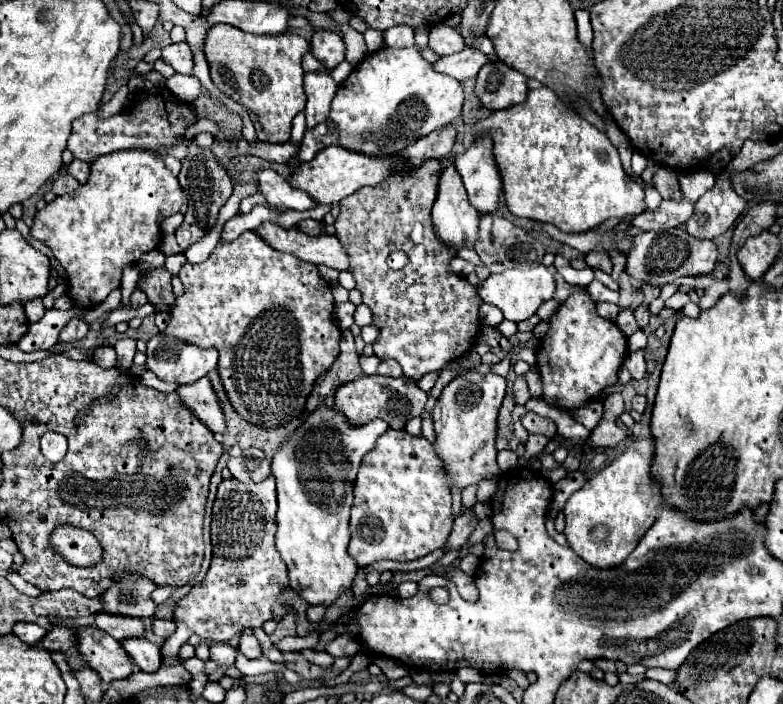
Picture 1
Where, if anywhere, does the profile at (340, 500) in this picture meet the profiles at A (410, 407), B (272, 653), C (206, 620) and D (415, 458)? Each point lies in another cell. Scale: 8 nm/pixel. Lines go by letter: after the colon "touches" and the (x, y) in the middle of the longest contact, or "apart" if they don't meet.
A: touches (364, 423)
B: apart
C: touches (276, 530)
D: touches (353, 498)

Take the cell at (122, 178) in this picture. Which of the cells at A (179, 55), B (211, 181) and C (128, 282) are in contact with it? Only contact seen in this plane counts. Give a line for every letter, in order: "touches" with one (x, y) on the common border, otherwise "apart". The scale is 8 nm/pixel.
A: apart
B: touches (181, 188)
C: touches (122, 273)

